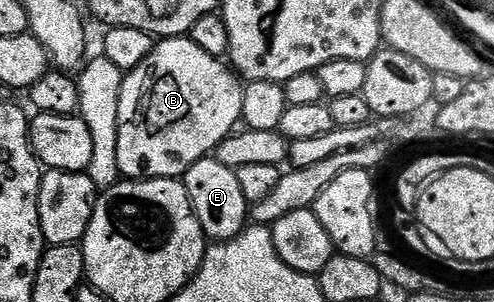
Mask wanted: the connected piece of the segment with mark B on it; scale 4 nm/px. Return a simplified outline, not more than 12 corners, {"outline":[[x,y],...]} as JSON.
{"outline":[[190,37],[121,88],[124,179],[182,179],[231,137],[243,86]]}

